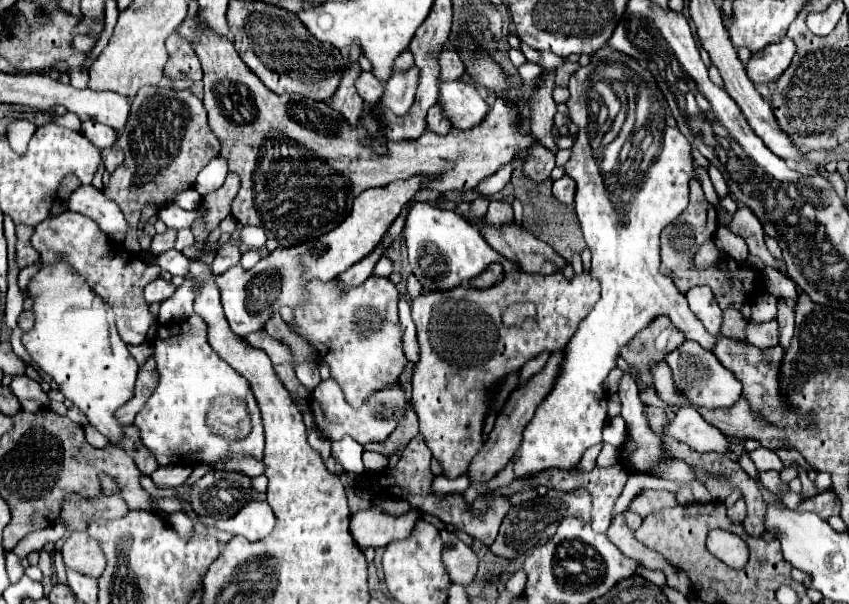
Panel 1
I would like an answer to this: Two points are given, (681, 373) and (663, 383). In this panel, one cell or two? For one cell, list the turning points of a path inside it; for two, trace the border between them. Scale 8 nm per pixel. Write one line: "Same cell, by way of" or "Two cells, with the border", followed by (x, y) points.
Two cells, with the border (665, 361), (672, 370), (672, 379), (676, 389), (687, 396), (691, 406)

